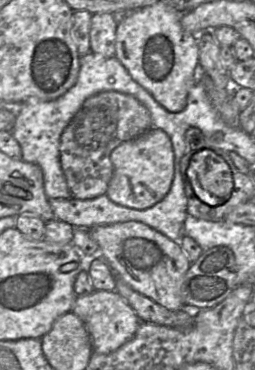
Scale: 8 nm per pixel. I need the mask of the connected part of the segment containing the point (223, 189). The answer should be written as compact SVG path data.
M209 148L192 154L186 176L196 196L209 206L223 204L233 189L228 164Z

